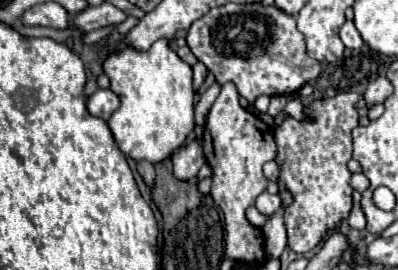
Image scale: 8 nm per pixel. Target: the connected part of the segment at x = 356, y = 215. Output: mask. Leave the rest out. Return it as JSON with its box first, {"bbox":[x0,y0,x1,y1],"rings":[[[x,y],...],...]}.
{"bbox":[347,192,365,230],"rings":[[[353,192],[352,200],[353,208],[351,214],[349,214],[349,218],[347,218],[347,222],[349,222],[351,228],[355,228],[355,230],[363,230],[363,228],[365,228],[365,216],[363,216],[363,210],[360,205],[361,194],[359,194],[359,192]]]}

